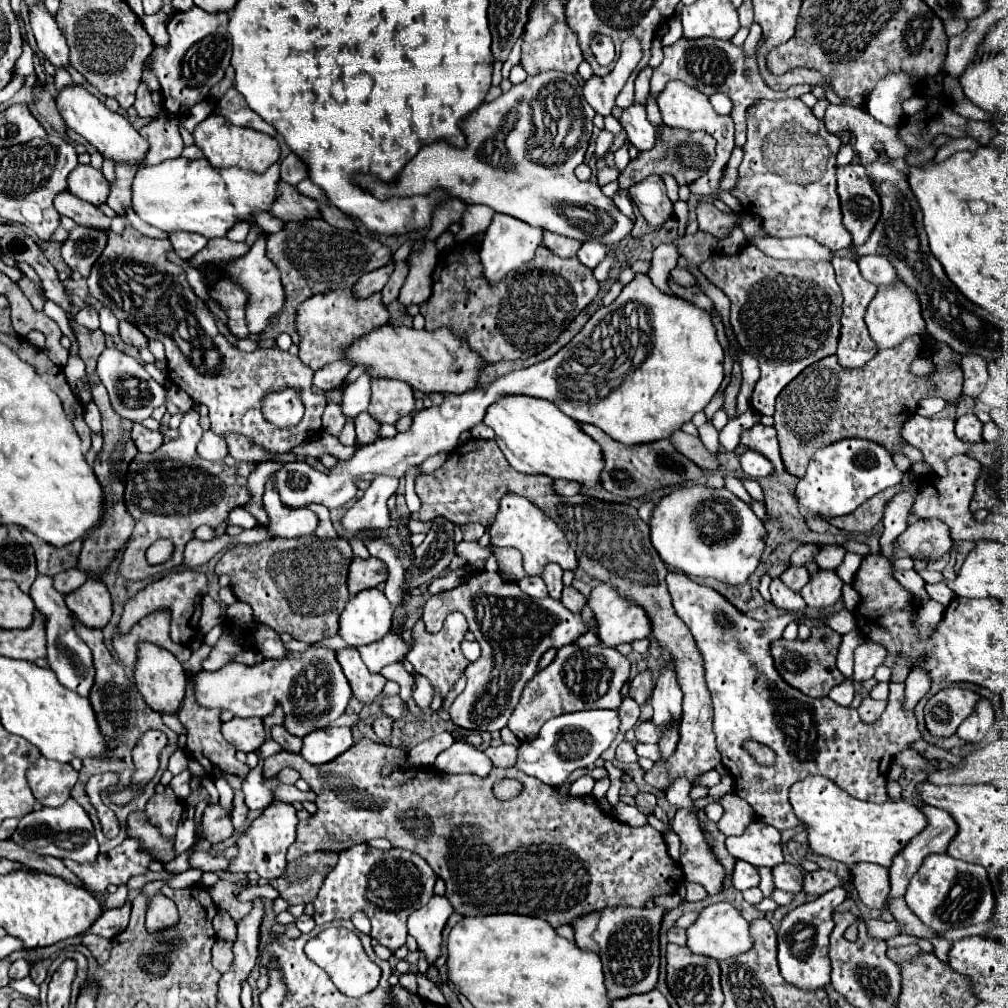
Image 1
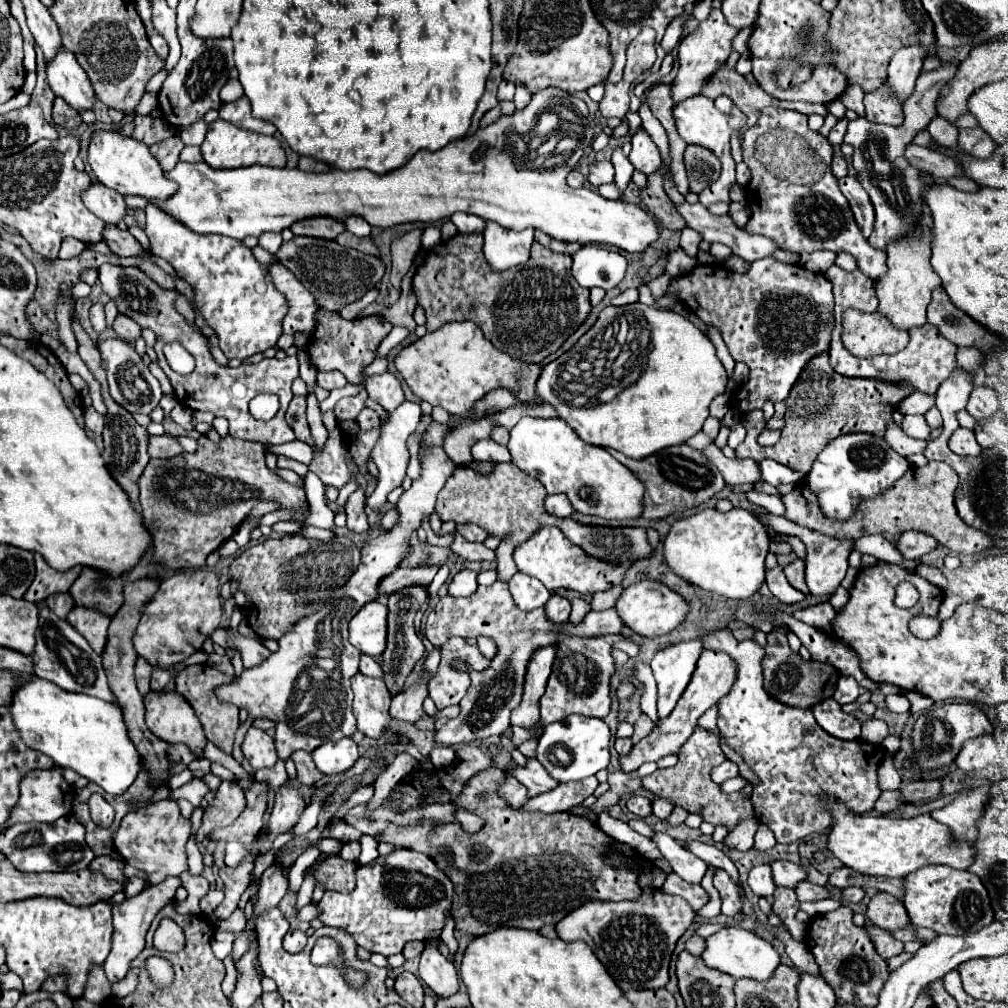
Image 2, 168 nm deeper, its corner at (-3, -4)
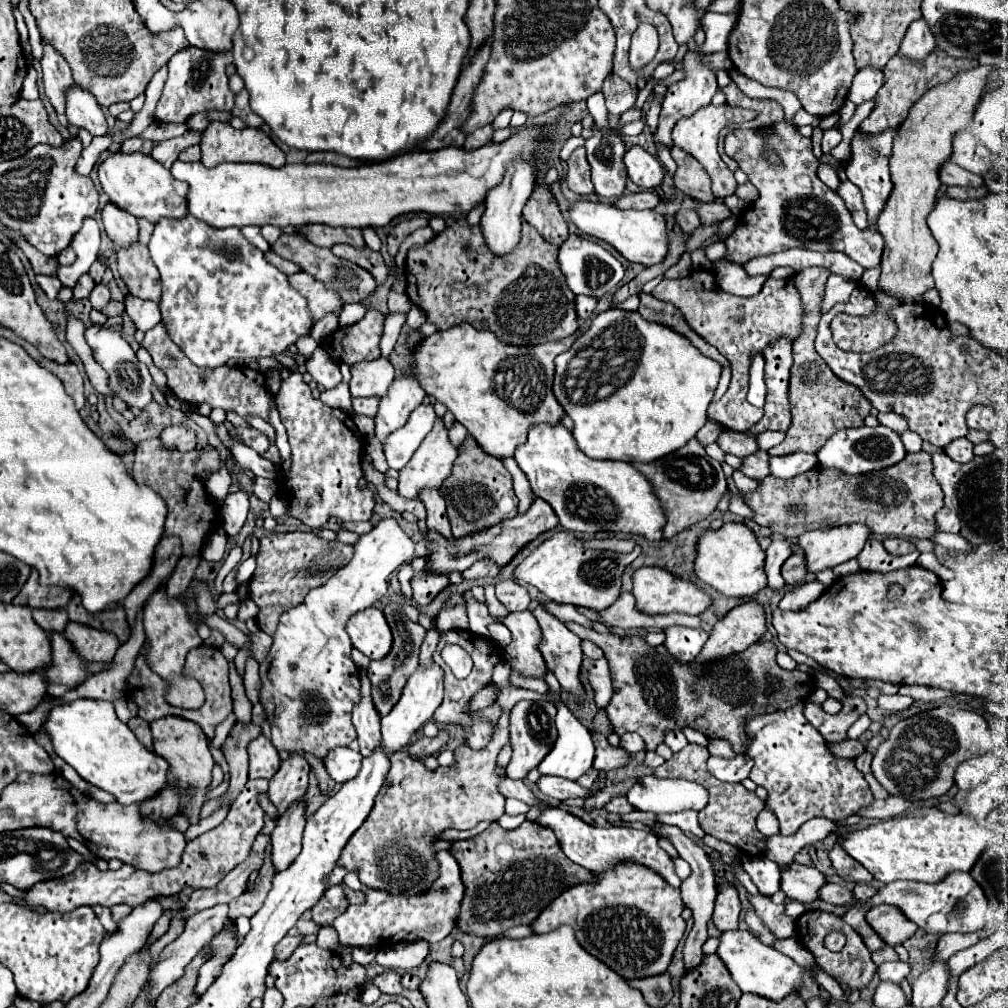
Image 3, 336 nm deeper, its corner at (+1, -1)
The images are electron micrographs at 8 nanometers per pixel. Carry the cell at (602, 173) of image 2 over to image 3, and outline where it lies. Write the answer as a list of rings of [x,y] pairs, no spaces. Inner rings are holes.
[[[577,148],[567,160],[567,186],[579,196],[593,194],[593,182],[591,182],[591,166],[585,158],[585,150]]]

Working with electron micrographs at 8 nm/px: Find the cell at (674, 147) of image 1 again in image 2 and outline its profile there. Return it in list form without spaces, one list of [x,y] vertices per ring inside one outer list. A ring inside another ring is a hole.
[[[687,145],[683,161],[689,177],[689,191],[693,193],[703,191],[721,173],[721,161],[709,149],[699,145]]]

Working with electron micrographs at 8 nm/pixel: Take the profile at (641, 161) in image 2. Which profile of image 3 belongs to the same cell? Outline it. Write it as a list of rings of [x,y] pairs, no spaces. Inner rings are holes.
[[[633,146],[625,154],[625,166],[629,172],[629,178],[641,186],[641,188],[659,188],[663,182],[663,166],[659,160],[655,160],[651,154],[647,154],[643,148]]]

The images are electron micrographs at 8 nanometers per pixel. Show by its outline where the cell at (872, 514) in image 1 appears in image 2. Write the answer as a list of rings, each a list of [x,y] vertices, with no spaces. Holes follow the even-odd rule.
[[[929,461],[925,467],[911,467],[887,493],[877,495],[875,499],[867,499],[859,505],[859,511],[849,521],[833,521],[827,519],[817,505],[815,495],[807,489],[803,481],[795,485],[795,489],[789,495],[783,495],[783,503],[787,507],[785,517],[815,529],[823,535],[831,537],[843,537],[843,539],[857,539],[863,535],[875,535],[875,533],[903,533],[909,529],[923,531],[933,535],[941,545],[949,547],[955,553],[981,553],[995,547],[995,539],[987,537],[987,533],[979,533],[977,529],[971,529],[965,525],[965,521],[959,517],[955,509],[955,489],[959,485],[959,475],[955,469],[951,469],[943,461]]]

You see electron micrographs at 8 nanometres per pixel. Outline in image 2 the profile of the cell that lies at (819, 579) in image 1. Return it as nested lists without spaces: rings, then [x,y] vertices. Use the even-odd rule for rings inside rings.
[[[757,513],[755,515],[763,525],[769,525],[773,527],[775,531],[779,533],[791,533],[795,537],[799,537],[805,547],[807,547],[807,559],[805,559],[805,581],[807,581],[807,587],[809,587],[809,593],[813,597],[819,597],[819,599],[829,599],[835,589],[841,585],[845,573],[847,573],[847,557],[853,549],[853,541],[851,539],[837,539],[837,537],[827,537],[827,535],[821,535],[817,531],[811,531],[807,527],[801,527],[801,525],[795,525],[793,521],[787,521],[785,517],[777,517],[777,515],[771,515],[771,513]]]

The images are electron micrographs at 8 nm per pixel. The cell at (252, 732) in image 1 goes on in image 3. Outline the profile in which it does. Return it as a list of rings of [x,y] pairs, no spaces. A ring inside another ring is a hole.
[[[263,734],[249,744],[249,778],[271,780],[279,764],[281,760],[275,746]]]

